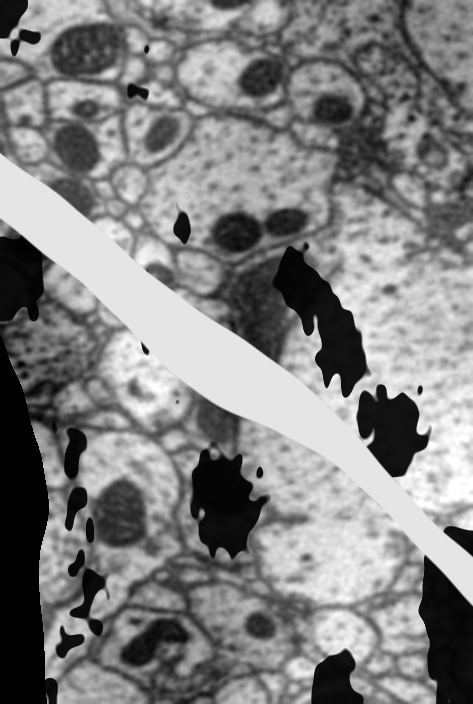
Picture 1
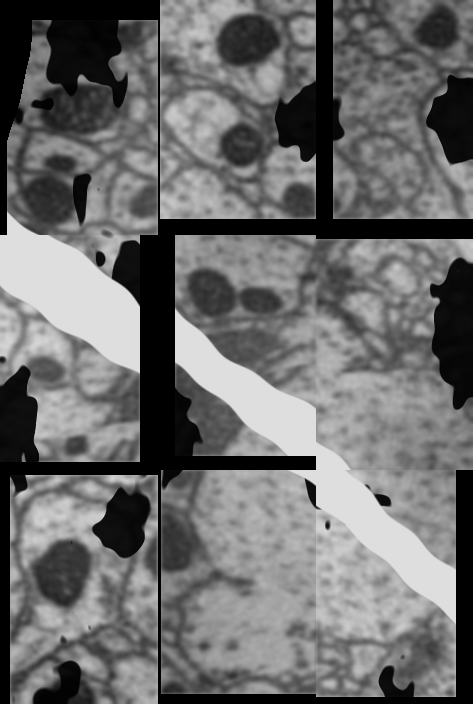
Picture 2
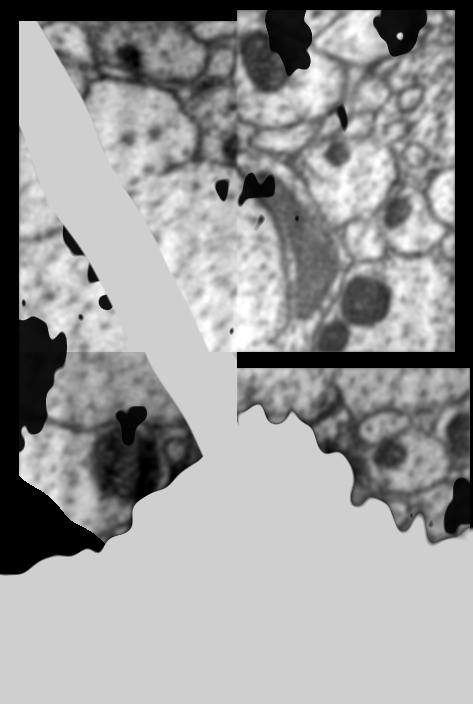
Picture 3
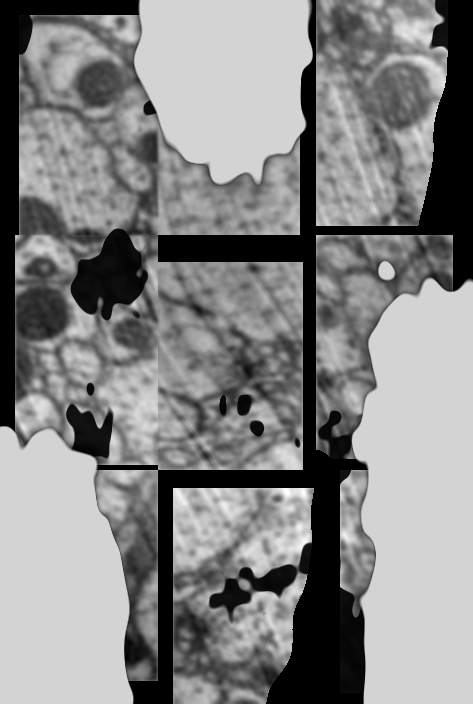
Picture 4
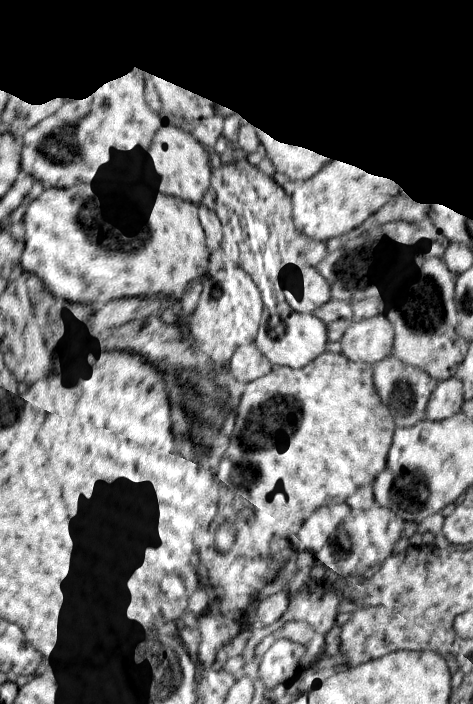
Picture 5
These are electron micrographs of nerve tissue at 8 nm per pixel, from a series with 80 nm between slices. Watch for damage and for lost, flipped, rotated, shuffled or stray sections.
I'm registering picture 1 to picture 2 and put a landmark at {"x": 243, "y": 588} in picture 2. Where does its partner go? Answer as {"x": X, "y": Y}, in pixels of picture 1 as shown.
{"x": 300, "y": 525}

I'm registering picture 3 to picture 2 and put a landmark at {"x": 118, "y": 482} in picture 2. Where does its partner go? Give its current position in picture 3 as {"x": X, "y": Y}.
{"x": 304, "y": 144}

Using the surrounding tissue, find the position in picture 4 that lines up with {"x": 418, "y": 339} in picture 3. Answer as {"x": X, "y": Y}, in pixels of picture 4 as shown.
{"x": 34, "y": 156}

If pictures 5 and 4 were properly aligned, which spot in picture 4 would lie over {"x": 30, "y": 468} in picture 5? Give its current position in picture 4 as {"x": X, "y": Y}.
{"x": 181, "y": 293}

